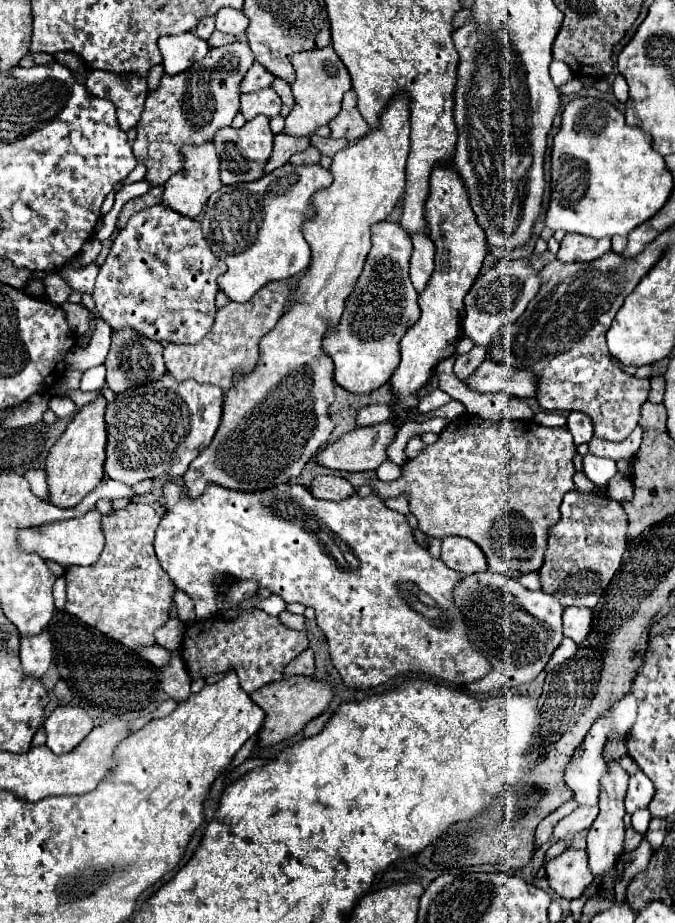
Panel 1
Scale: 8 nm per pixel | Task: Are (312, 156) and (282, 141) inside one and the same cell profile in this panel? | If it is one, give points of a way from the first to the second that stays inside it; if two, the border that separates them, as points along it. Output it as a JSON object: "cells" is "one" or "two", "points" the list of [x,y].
{"cells":"two","points":[[289,163],[289,159],[294,154],[304,152],[304,150],[306,150],[306,148],[308,148],[308,146],[311,145]]}

